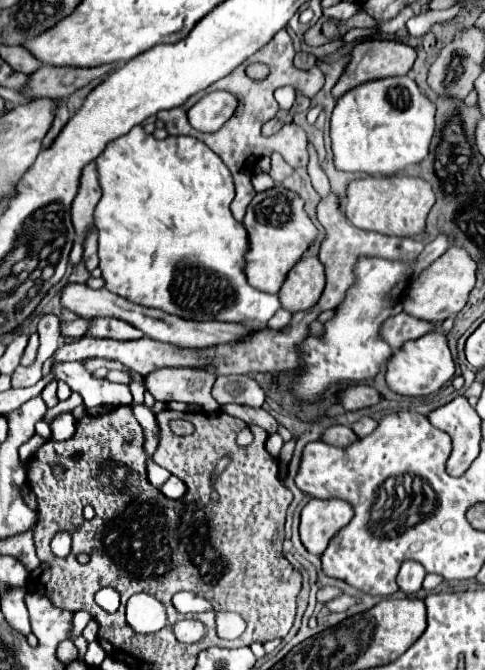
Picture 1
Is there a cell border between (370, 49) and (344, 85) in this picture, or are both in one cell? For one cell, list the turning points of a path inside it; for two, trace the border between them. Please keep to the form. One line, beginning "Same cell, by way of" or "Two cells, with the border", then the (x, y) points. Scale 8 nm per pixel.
Same cell, by way of (358, 56), (352, 74)

